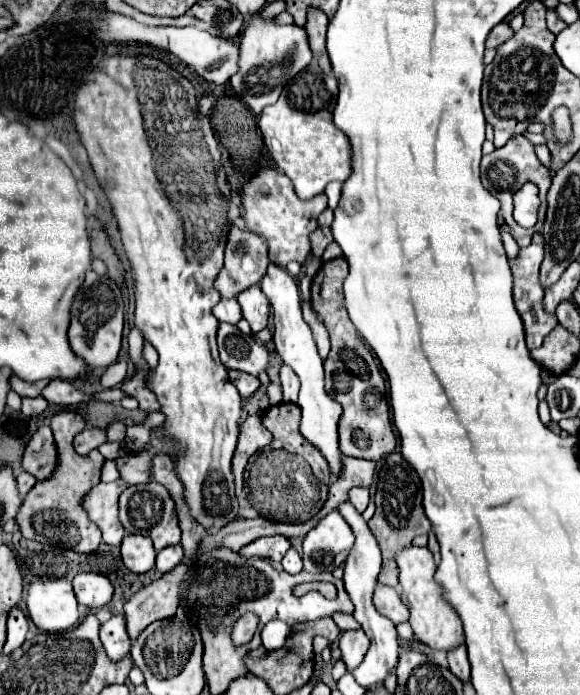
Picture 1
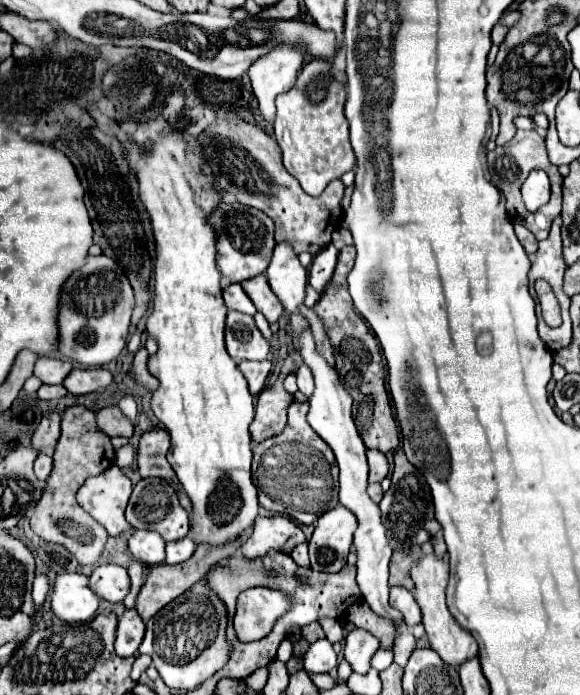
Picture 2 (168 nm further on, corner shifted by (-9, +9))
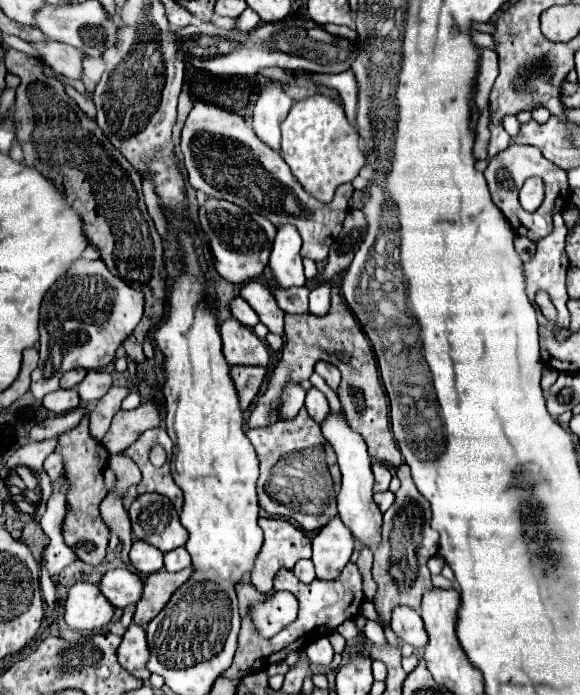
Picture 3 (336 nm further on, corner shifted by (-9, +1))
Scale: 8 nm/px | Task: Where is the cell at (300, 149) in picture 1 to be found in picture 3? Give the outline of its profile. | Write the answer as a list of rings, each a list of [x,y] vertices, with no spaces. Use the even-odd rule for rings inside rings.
[[[314,94],[292,104],[282,122],[282,158],[300,186],[318,202],[330,202],[340,184],[352,182],[366,164],[358,148],[358,132],[344,116],[342,104],[324,94]]]

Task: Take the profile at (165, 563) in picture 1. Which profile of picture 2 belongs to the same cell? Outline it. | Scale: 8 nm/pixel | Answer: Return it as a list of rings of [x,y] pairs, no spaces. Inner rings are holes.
[[[190,538],[168,542],[166,544],[166,562],[168,564],[180,564],[180,562],[188,560],[194,550],[196,550],[196,544]]]

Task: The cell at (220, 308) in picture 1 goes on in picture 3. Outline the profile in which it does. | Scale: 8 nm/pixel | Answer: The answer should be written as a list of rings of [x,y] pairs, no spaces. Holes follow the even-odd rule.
[[[236,296],[236,298],[232,298],[232,302],[230,302],[230,312],[232,312],[232,316],[238,320],[238,322],[242,322],[244,326],[248,326],[248,328],[254,328],[260,320],[258,320],[258,314],[250,308],[250,304],[244,300],[244,298],[240,298],[240,296]]]

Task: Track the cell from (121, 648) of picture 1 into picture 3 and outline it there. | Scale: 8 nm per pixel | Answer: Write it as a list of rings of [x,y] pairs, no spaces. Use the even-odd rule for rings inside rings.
[[[130,624],[122,644],[118,648],[118,662],[134,676],[138,678],[148,678],[150,672],[146,670],[146,662],[148,662],[148,644],[146,644],[146,632],[144,628],[140,628],[138,624]]]

